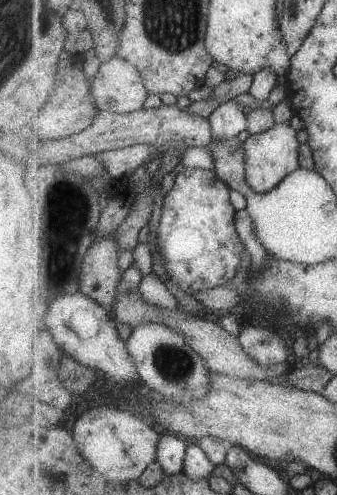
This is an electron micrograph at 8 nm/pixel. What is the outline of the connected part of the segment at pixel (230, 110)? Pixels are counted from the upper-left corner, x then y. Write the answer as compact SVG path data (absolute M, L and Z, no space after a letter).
M227 100L212 111L209 118L214 139L235 141L239 133L247 130L248 115L241 108L234 100Z

